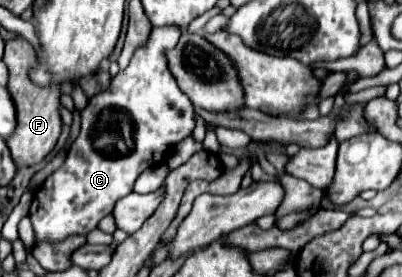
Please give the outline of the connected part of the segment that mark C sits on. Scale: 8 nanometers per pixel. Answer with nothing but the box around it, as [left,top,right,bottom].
[28,27,196,241]

